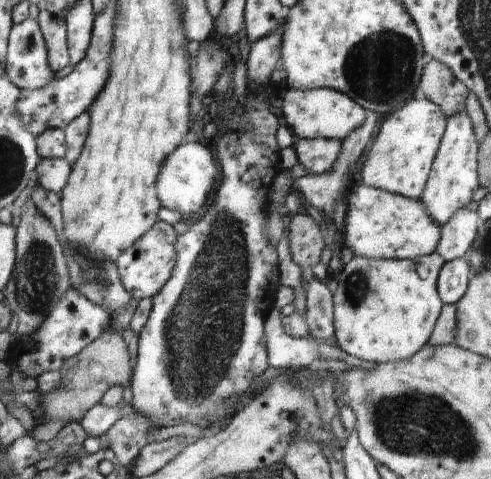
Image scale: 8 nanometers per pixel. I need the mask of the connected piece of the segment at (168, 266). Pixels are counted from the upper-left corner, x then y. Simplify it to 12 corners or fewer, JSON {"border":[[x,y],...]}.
{"border":[[160,220],[117,260],[126,288],[153,299],[179,261],[176,228]]}

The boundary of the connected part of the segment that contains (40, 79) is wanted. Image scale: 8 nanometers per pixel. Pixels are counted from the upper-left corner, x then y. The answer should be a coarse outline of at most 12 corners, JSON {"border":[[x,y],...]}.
{"border":[[41,22],[15,24],[7,75],[22,90],[56,79]]}

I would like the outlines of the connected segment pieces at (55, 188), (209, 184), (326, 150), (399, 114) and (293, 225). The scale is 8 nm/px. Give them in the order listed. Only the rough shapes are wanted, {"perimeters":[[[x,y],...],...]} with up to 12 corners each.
{"perimeters":[[[43,158],[38,181],[62,196],[74,167],[67,158]],[[211,143],[180,146],[164,164],[163,206],[196,214],[220,168]],[[295,138],[305,174],[320,176],[343,152],[343,142]],[[418,97],[387,116],[363,183],[420,199],[447,116]],[[308,214],[287,218],[292,260],[316,266],[326,246],[319,222]]]}

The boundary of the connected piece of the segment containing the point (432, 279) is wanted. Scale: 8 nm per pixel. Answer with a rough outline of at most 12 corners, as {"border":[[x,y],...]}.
{"border":[[436,252],[354,255],[334,334],[360,360],[400,362],[443,310]]}

